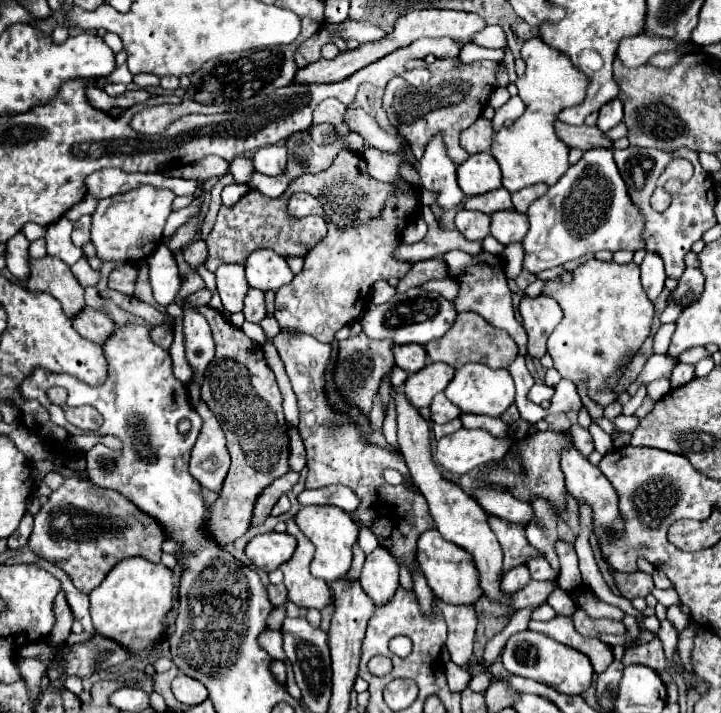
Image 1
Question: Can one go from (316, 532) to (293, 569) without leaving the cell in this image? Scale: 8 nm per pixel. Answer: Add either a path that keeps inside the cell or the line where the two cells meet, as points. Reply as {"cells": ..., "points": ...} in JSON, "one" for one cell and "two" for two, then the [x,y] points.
{"cells":"two","points":[[294,518],[299,530],[303,532],[314,546],[314,558],[310,565],[311,574],[326,580],[327,584],[330,585]]}

